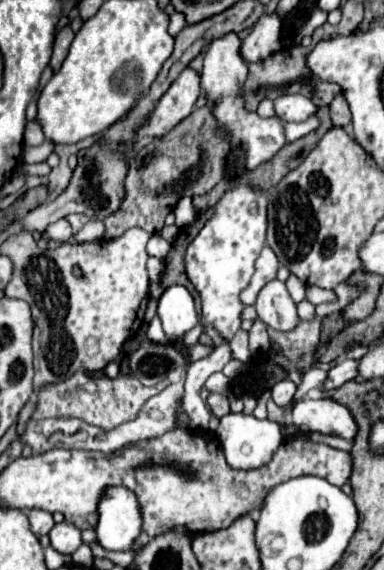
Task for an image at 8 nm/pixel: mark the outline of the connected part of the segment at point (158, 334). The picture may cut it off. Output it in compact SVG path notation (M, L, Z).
M154 318L154 320L150 322L146 336L148 336L152 342L156 342L156 344L166 344L166 342L168 342L168 338L166 338L164 332L162 332L162 326L160 326L160 320L158 320L158 318Z

